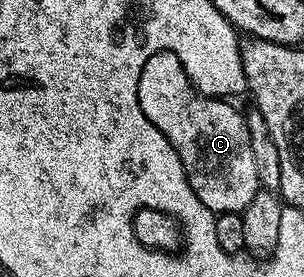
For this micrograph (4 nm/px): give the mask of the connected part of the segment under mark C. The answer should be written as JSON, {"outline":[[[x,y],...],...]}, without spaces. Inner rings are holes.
{"outline":[[[180,91],[180,127],[163,127],[160,132],[176,148],[184,166],[188,184],[193,193],[217,216],[222,214],[241,214],[256,194],[262,190],[258,181],[258,168],[254,162],[254,148],[250,145],[250,129],[244,115],[231,107],[231,102],[216,97],[201,95],[199,91]]]}

